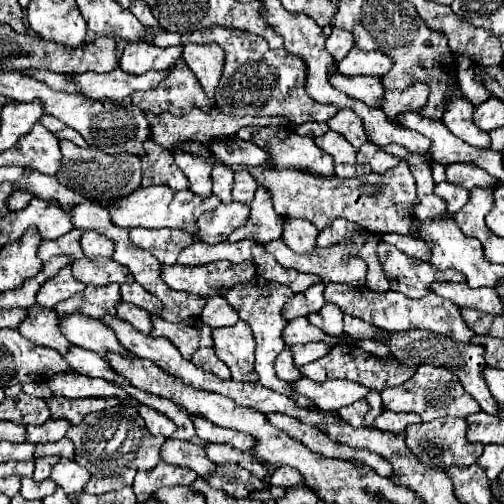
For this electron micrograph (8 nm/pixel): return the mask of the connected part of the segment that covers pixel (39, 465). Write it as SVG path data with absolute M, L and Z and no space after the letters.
M44 456L44 458L38 458L36 460L36 470L34 470L34 480L36 482L42 482L42 480L46 480L48 476L50 476L50 472L52 472L52 468L54 468L54 464L58 462L58 458L56 456Z

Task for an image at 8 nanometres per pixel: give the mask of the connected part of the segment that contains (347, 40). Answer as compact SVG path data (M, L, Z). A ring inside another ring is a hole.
M332 28L332 34L326 38L326 50L332 54L336 62L340 62L354 46L354 36L348 30Z

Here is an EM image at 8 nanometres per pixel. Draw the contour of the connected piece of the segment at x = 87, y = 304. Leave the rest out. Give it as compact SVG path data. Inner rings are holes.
M106 284L106 286L86 286L84 292L74 294L72 298L60 302L54 310L58 316L80 312L92 318L102 318L104 314L116 314L116 304L120 302L120 286Z

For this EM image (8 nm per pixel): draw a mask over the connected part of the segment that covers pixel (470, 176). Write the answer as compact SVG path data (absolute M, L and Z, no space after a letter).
M450 164L446 168L446 180L454 182L458 186L464 186L466 190L492 188L498 184L498 180L494 176L490 176L486 170L482 170L474 164Z

